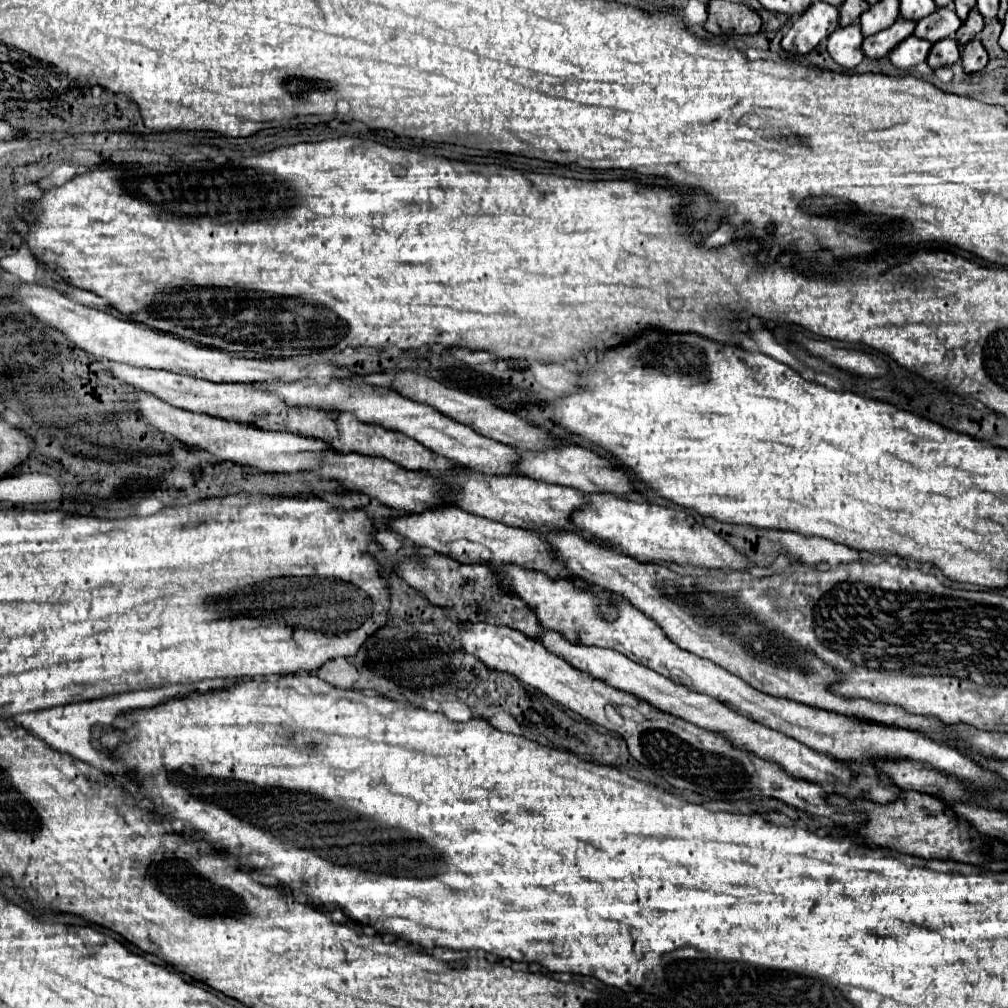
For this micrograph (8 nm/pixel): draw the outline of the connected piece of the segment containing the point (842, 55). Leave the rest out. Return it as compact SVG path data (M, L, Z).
M851 23L847 27L837 27L829 35L827 51L835 59L835 63L839 63L845 69L853 69L865 59L865 55L861 51L861 43L863 43L861 25Z

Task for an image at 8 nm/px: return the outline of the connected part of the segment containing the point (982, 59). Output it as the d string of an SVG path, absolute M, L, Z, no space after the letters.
M971 39L971 41L965 45L963 55L961 55L961 61L963 61L965 73L981 71L981 69L987 65L987 51L985 51L985 47L981 45L979 39Z

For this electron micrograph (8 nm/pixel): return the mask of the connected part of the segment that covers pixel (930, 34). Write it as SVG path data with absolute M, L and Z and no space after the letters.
M937 7L937 11L933 11L931 15L917 21L913 35L919 39L937 43L939 39L953 37L957 27L961 27L961 19L957 17L957 13L949 7Z

